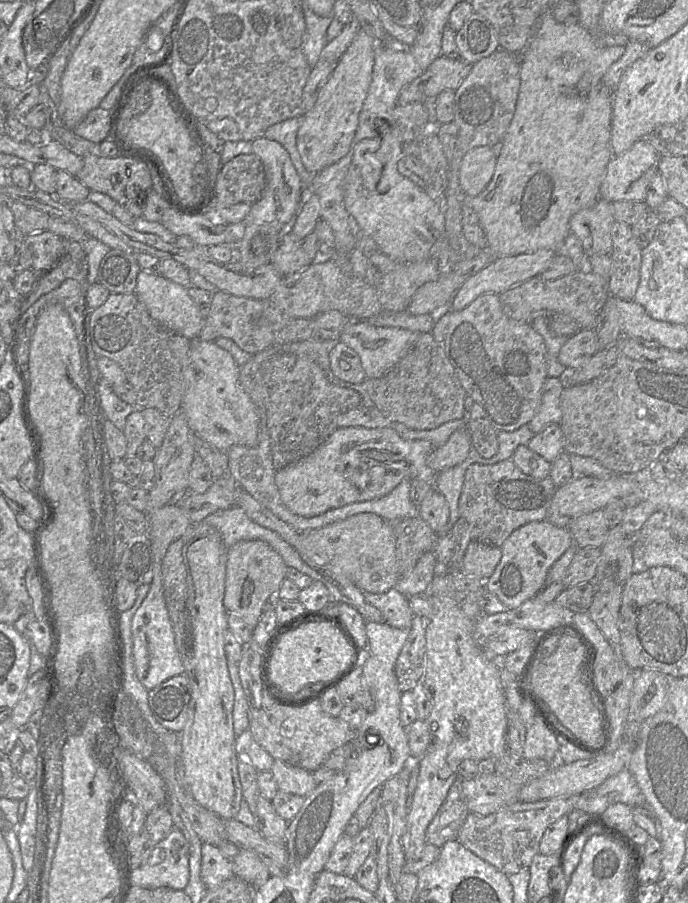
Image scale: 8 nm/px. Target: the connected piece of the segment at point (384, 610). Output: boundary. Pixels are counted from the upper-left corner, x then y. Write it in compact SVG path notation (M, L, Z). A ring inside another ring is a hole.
M395 587L381 594L361 592L366 601L382 613L388 625L410 631L414 613L408 599Z

